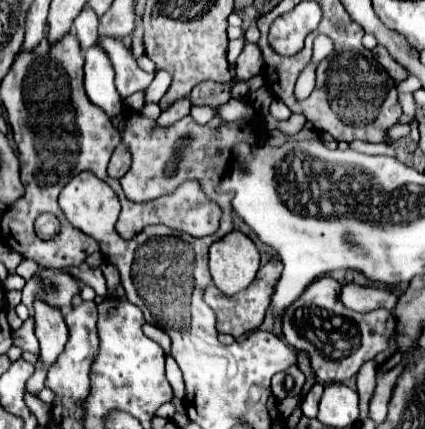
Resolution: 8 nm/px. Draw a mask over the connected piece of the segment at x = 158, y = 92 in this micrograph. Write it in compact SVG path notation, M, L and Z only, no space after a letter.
M158 72L152 84L146 88L146 102L160 102L160 98L166 94L168 86L172 82L172 76L168 72Z

